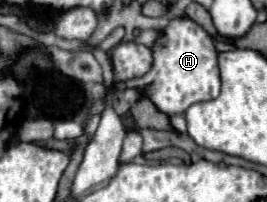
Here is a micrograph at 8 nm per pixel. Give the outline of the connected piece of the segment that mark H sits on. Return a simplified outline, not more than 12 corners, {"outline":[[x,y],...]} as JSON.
{"outline":[[182,16],[160,30],[136,88],[168,116],[220,94],[218,52]]}

